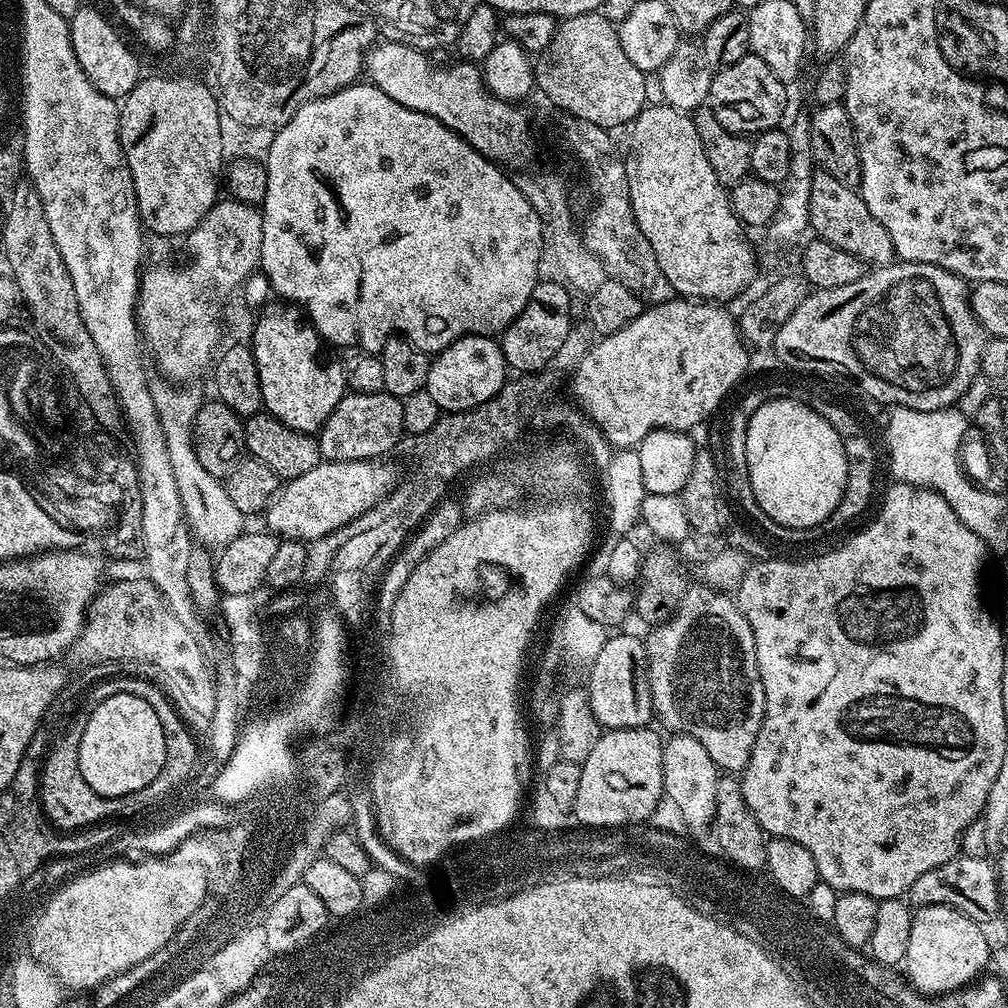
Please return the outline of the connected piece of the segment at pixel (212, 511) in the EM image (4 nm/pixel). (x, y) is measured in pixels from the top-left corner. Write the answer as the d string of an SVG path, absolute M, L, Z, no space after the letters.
M168 382L151 385L152 398L160 425L166 438L166 454L170 458L170 466L174 469L174 483L178 486L178 498L184 520L197 545L205 544L208 548L219 550L225 548L234 538L245 531L246 517L240 513L238 506L230 502L227 487L214 474L202 470L192 445L192 423L196 417L198 399L184 386L173 386Z

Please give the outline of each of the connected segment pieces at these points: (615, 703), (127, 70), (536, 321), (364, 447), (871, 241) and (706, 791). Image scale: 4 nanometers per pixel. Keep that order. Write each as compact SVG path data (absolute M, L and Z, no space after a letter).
M630 634L607 637L602 650L588 666L588 681L586 681L591 710L594 711L594 716L598 718L601 727L608 730L639 728L651 723L654 713L649 682L646 678L641 678L641 675L640 678L638 676L639 668L641 671L641 668L647 665L647 645L641 637L638 639Z
M82 6L70 17L70 27L74 54L86 78L90 78L90 82L102 94L113 98L129 96L140 83L142 73L140 73L140 64L136 61L135 54L124 45L123 38L88 6Z
M537 279L526 306L498 336L504 363L511 371L513 368L516 374L535 374L553 363L551 360L563 350L572 328L572 299L573 293L557 282Z
M349 391L320 428L320 454L325 461L384 458L395 444L401 443L404 435L401 397L391 396L386 391L374 394Z
M819 170L814 172L810 185L809 222L811 231L819 239L830 242L830 246L838 246L838 250L846 250L846 254L854 254L865 265L893 263L896 251L890 242L890 234L886 234L886 226L882 226L882 222L870 214L870 206L866 206L859 191L842 186L842 182Z
M680 733L668 739L663 750L664 793L681 809L687 829L702 830L715 821L720 770L697 739Z

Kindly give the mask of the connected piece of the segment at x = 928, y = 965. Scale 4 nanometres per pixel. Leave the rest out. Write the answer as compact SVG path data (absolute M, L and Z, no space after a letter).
M916 908L910 926L910 946L906 946L904 955L906 976L912 987L920 993L939 994L973 983L990 964L990 945L984 932L981 925L953 908Z

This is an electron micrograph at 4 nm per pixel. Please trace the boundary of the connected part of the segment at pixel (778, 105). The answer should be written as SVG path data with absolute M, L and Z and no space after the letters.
M749 54L734 62L734 66L726 66L713 75L707 107L711 108L714 118L726 126L726 130L759 134L781 123L784 107L788 104L788 91L762 58Z

